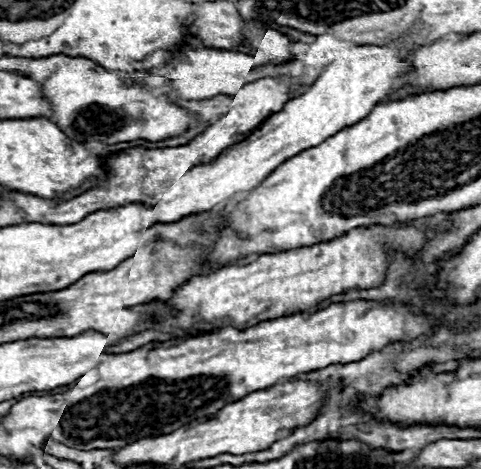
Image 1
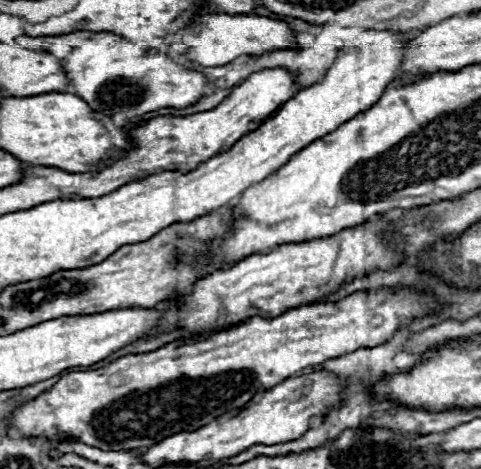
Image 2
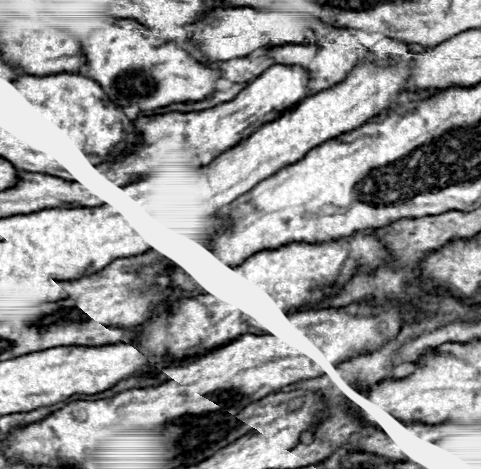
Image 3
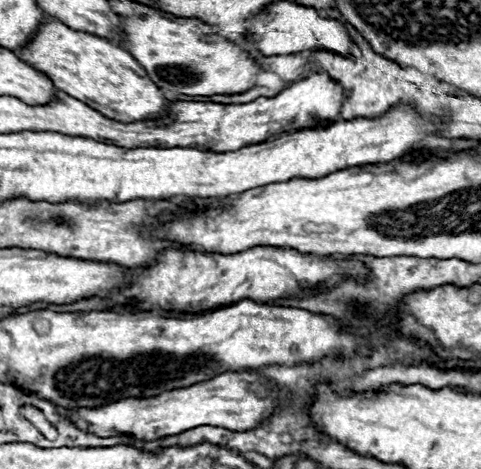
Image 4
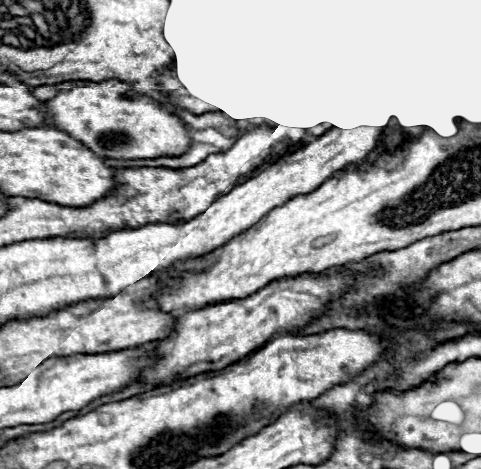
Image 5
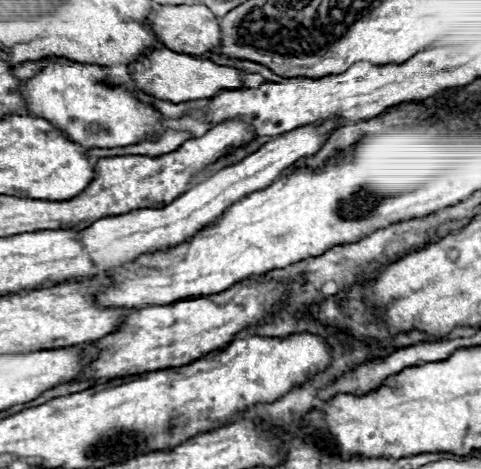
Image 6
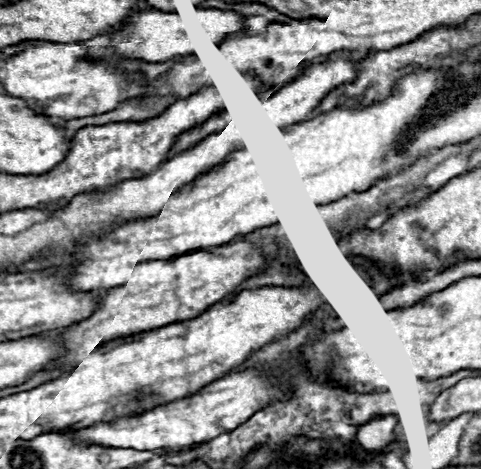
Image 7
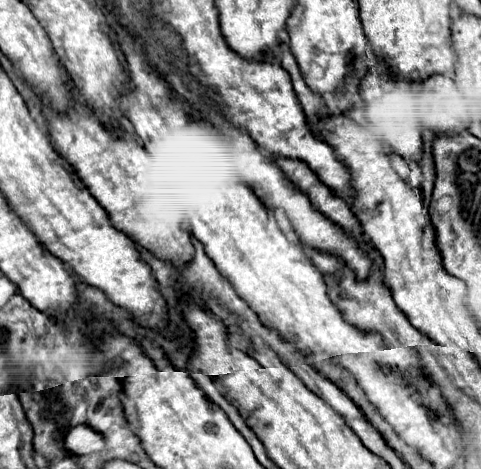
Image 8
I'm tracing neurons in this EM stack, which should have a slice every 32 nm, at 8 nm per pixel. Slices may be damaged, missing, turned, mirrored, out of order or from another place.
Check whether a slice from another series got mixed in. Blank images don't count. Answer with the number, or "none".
none

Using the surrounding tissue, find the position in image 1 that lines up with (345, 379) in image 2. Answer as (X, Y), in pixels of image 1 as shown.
(315, 392)

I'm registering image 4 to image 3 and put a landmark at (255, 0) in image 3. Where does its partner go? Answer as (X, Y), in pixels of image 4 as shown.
(320, 2)

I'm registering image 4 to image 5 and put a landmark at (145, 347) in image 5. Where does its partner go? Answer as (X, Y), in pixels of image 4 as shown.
(106, 267)

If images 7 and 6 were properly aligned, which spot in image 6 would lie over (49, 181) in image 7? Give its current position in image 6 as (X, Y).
(69, 207)

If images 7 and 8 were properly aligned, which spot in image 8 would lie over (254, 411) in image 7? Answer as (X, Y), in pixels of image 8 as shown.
(44, 312)

